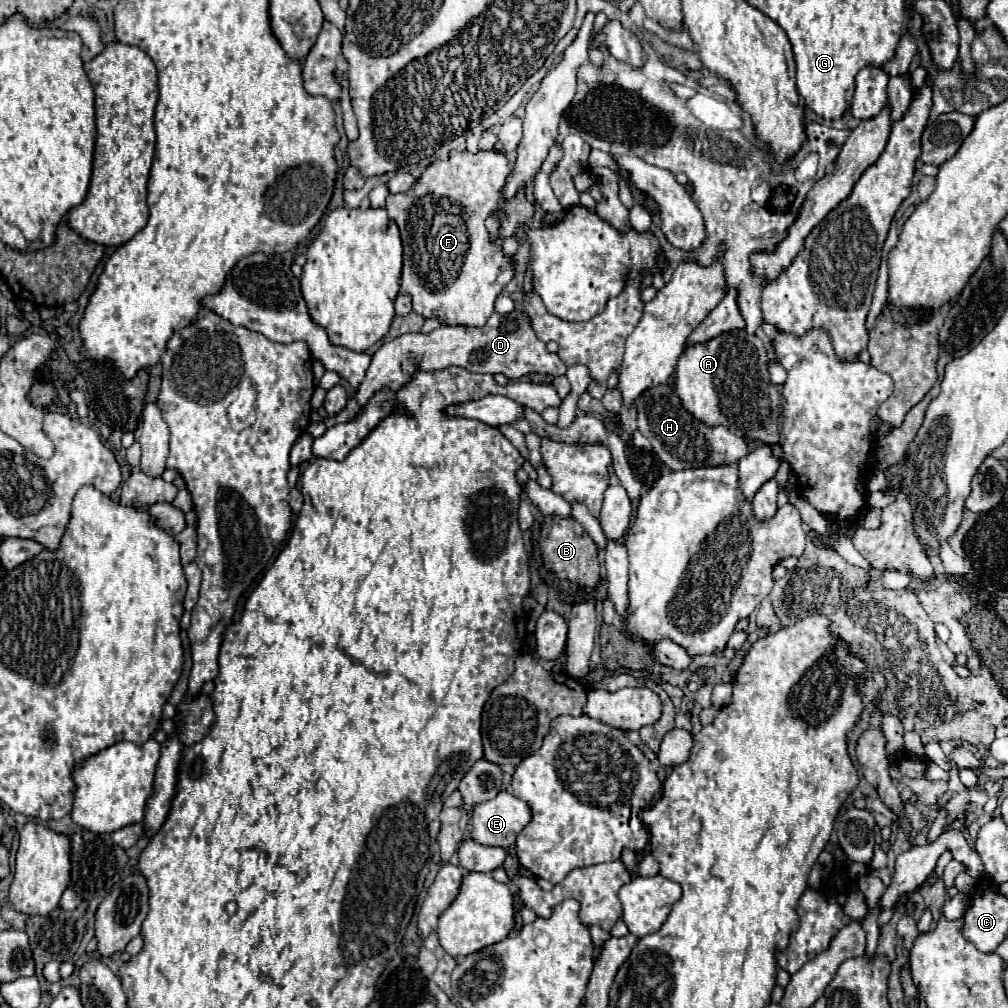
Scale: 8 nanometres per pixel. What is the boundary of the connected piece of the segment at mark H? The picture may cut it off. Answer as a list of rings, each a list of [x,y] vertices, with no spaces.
[[[660,385],[642,393],[636,401],[638,409],[638,431],[646,435],[660,459],[674,471],[694,467],[716,467],[738,463],[748,455],[748,445],[742,437],[732,435],[726,427],[708,427],[694,419],[680,403],[674,387]]]

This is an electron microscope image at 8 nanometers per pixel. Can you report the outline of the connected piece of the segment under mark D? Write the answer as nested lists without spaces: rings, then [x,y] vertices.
[[[518,311],[500,315],[492,313],[488,323],[480,329],[472,327],[450,327],[442,325],[430,335],[424,333],[406,333],[396,337],[390,343],[384,343],[374,355],[372,363],[366,371],[366,379],[360,385],[358,391],[358,403],[360,407],[366,405],[366,401],[374,395],[374,391],[382,387],[390,387],[398,391],[404,387],[418,371],[438,371],[446,367],[464,367],[474,373],[502,373],[508,379],[520,379],[528,373],[544,373],[544,375],[564,375],[566,365],[560,361],[556,353],[550,353],[540,341],[530,325],[530,319]]]

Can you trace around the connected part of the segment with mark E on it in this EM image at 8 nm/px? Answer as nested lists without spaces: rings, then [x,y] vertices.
[[[500,791],[494,799],[484,801],[472,811],[472,839],[480,845],[508,847],[516,841],[516,835],[530,823],[530,807]]]

